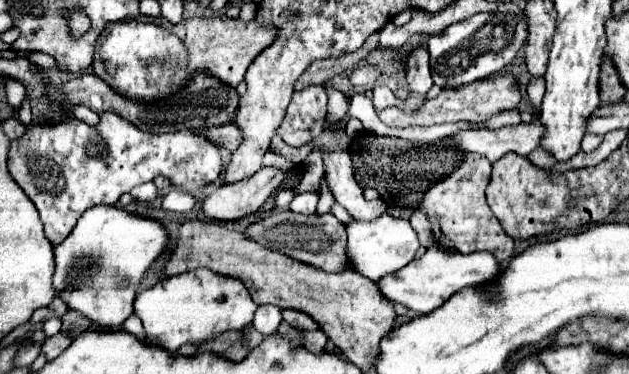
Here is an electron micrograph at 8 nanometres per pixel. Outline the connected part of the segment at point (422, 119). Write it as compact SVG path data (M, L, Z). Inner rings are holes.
M495 73L487 79L475 81L471 85L463 85L457 89L443 89L435 99L429 99L421 111L407 115L399 111L397 107L389 107L379 111L379 119L389 125L389 127L409 127L409 125L439 125L439 123L455 123L455 121L473 121L473 123L483 123L491 115L503 111L503 109L517 109L521 103L521 89L519 83L513 75L503 75Z

